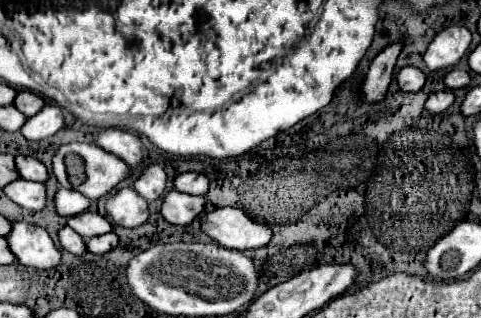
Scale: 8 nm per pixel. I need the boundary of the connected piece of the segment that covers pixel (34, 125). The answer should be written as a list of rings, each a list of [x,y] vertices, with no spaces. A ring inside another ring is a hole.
[[[45,105],[45,111],[27,119],[27,123],[21,127],[21,133],[25,135],[25,139],[43,141],[53,137],[63,127],[65,127],[65,119],[63,119],[63,113],[59,113],[59,107]]]

